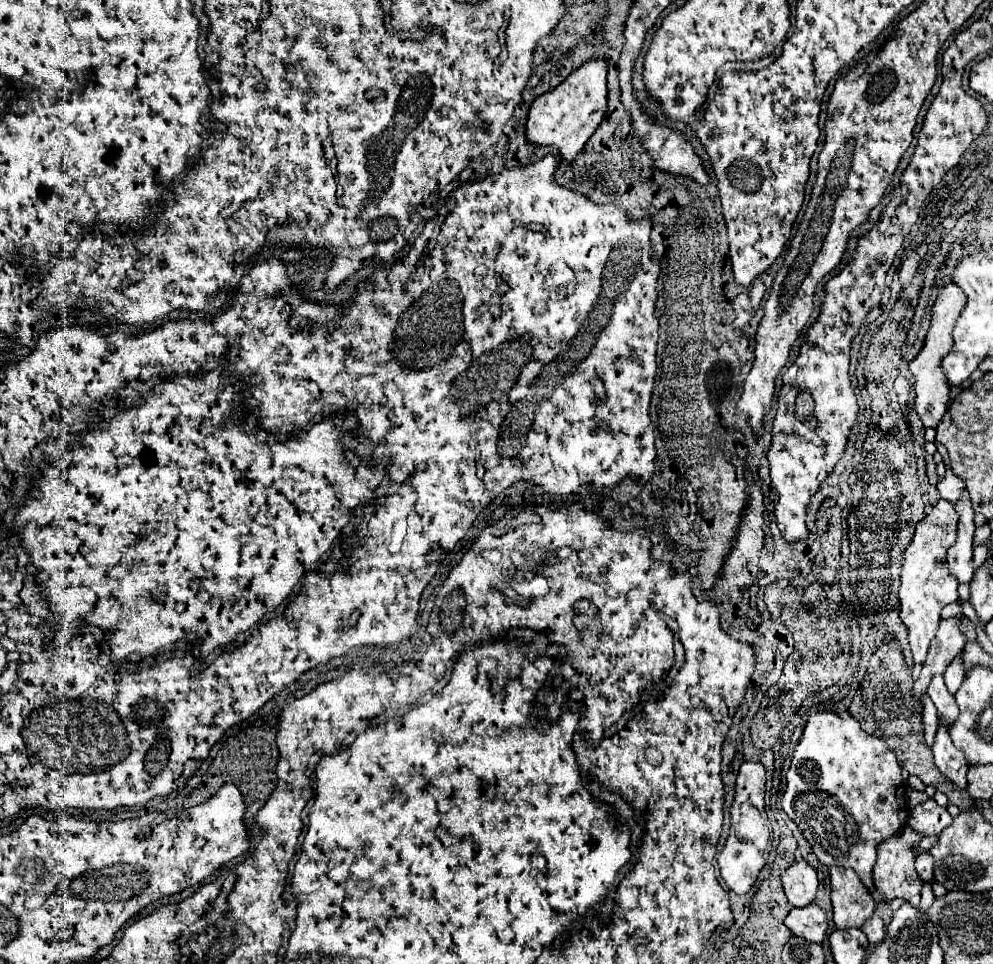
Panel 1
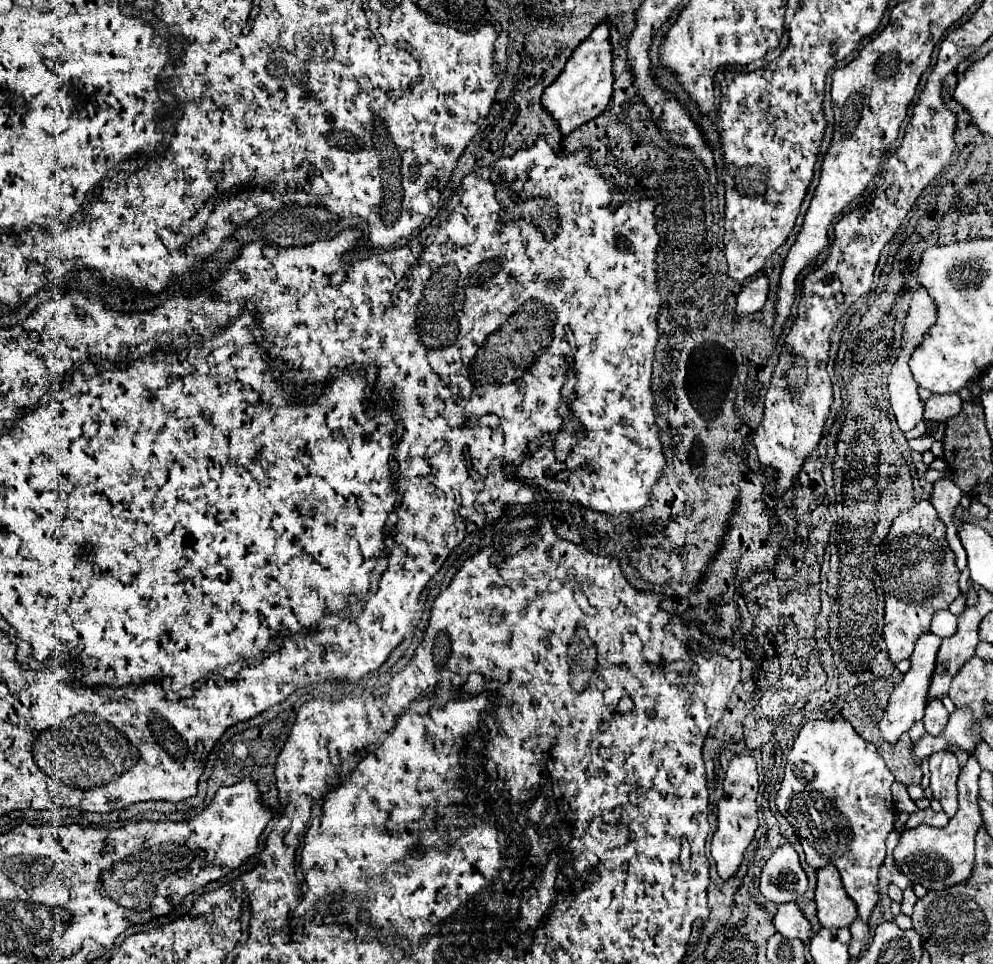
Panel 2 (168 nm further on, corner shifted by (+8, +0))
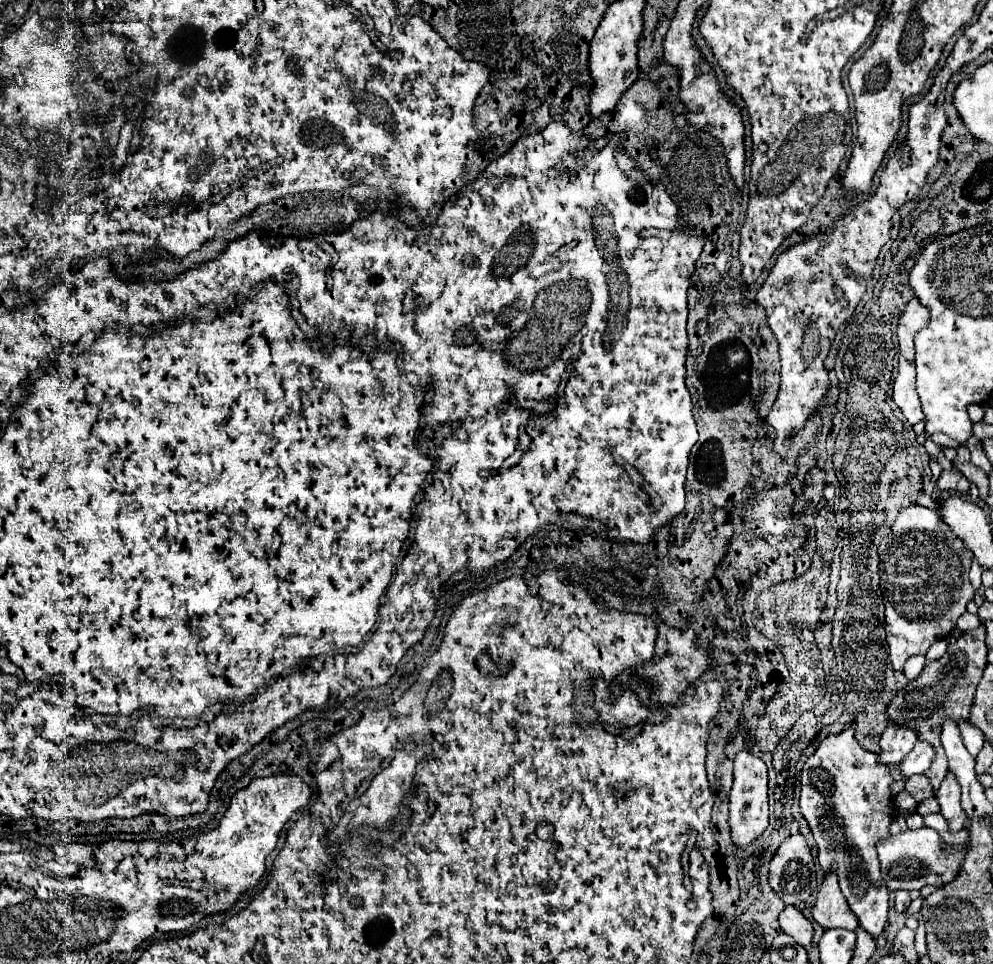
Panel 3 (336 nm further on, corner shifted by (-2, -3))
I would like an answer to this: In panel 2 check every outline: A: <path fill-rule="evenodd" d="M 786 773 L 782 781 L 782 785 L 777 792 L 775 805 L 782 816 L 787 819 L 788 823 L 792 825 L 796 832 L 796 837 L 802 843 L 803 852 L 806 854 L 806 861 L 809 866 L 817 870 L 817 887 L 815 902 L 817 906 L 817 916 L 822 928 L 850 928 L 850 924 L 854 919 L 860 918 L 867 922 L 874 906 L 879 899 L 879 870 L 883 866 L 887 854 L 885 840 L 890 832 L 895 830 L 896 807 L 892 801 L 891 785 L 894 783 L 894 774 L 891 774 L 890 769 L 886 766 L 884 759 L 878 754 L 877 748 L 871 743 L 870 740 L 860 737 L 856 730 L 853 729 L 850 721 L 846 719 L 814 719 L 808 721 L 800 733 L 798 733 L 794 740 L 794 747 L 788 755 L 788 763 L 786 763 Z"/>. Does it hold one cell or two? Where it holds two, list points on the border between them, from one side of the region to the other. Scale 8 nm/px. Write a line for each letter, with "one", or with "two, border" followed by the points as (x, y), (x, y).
A: two, border (816, 869), (830, 863), (837, 868), (842, 886), (857, 906), (859, 917)

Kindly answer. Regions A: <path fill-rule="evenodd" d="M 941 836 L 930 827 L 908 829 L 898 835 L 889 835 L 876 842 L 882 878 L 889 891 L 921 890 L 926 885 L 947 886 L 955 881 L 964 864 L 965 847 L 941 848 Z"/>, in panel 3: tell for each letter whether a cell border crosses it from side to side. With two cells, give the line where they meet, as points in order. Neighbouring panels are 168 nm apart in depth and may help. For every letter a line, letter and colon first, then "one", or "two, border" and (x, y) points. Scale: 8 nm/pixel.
A: one

